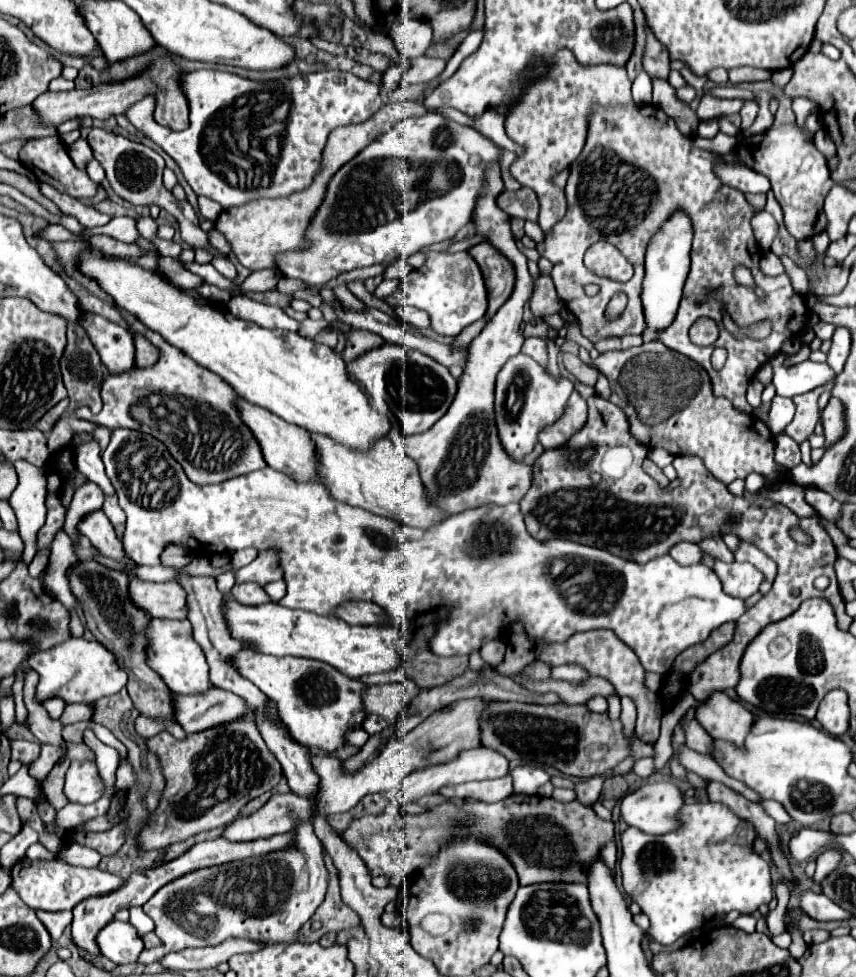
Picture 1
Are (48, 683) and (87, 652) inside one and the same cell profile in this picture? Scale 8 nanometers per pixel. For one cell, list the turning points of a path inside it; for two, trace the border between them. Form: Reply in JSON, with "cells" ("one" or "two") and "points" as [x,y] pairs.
{"cells":"one","points":[[71,669]]}

